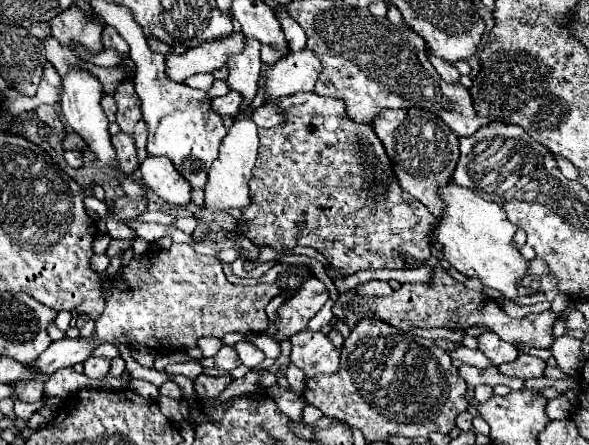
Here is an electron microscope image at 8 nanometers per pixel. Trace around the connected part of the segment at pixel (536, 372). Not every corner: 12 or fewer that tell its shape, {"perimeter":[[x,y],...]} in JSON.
{"perimeter":[[518,354],[514,362],[498,370],[516,378],[542,378],[546,362],[530,354]]}

